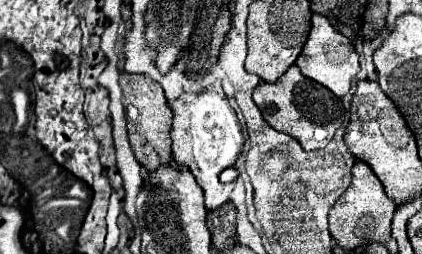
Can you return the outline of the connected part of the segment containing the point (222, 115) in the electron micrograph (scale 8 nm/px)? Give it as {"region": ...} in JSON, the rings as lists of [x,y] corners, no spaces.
{"region":[[[205,88],[199,94],[195,92],[181,94],[175,102],[171,102],[171,110],[173,110],[173,128],[171,128],[173,158],[177,164],[187,166],[191,170],[197,184],[205,192],[207,210],[215,210],[229,200],[229,194],[233,190],[233,182],[223,184],[219,180],[219,174],[237,162],[245,142],[237,114],[229,106],[225,94],[215,88]]]}

